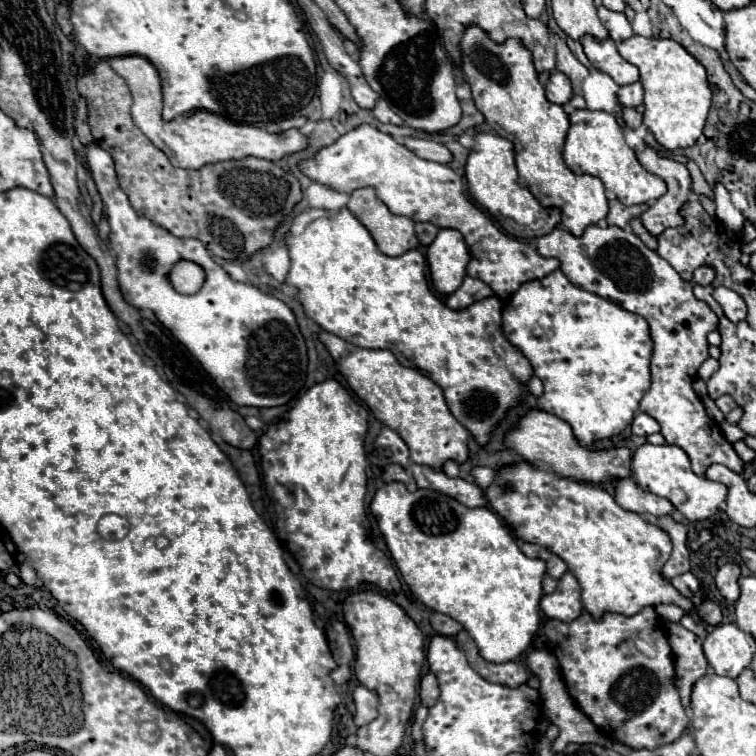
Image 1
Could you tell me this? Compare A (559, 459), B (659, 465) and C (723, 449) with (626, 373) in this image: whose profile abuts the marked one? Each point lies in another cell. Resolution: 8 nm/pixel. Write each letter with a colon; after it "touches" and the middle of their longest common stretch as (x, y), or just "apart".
A: touches (567, 423)
B: apart
C: touches (627, 311)

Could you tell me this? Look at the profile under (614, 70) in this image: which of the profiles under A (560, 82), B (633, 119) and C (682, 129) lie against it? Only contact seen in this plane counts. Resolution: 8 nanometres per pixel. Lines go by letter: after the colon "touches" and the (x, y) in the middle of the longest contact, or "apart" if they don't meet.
A: apart
B: apart
C: touches (628, 61)

